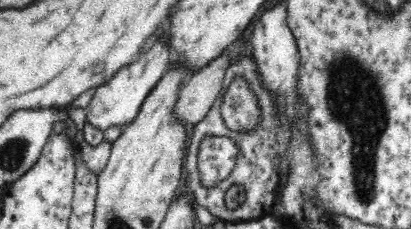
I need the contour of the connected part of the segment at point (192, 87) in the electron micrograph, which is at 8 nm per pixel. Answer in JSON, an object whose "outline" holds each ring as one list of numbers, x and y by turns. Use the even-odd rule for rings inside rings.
{"outline":[[228,53,220,54,186,81,177,101,176,112,180,114,181,121,186,121,186,124,192,126,204,119,221,95,223,79,232,62,234,61,230,60]]}

